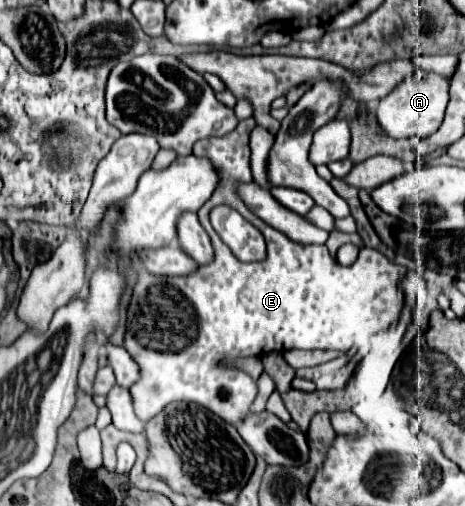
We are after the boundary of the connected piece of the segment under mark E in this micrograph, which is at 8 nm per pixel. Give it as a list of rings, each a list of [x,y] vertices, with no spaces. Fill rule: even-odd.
[[[250,117],[240,121],[230,135],[218,139],[202,139],[194,145],[194,155],[208,157],[212,167],[220,175],[220,183],[216,191],[204,203],[204,207],[198,209],[198,221],[214,243],[214,251],[216,251],[214,261],[208,263],[206,267],[200,267],[194,275],[188,277],[154,277],[146,271],[140,271],[140,279],[134,287],[134,295],[128,309],[124,347],[142,367],[142,379],[130,389],[130,393],[134,395],[134,409],[138,411],[138,417],[142,421],[150,421],[160,411],[164,411],[166,405],[170,403],[184,401],[184,403],[198,403],[200,407],[206,407],[214,415],[222,417],[226,423],[238,425],[250,415],[250,407],[258,395],[258,385],[246,373],[218,367],[220,359],[248,357],[248,355],[288,351],[288,349],[350,351],[354,345],[368,341],[374,333],[390,329],[394,323],[398,323],[398,317],[402,313],[404,293],[402,289],[398,289],[398,285],[402,277],[408,273],[408,267],[392,263],[380,251],[370,247],[360,249],[356,263],[344,267],[332,259],[326,245],[302,247],[300,243],[286,239],[286,235],[282,235],[280,231],[274,231],[270,225],[266,225],[260,217],[256,217],[246,207],[246,203],[238,195],[238,185],[250,181],[248,137],[254,127],[256,121]],[[220,203],[232,205],[234,209],[238,209],[238,213],[244,215],[244,219],[248,219],[254,227],[260,229],[268,245],[268,255],[264,261],[256,261],[256,263],[238,261],[230,251],[230,247],[226,247],[226,243],[218,237],[218,233],[212,229],[208,221],[208,213],[212,207]]]

